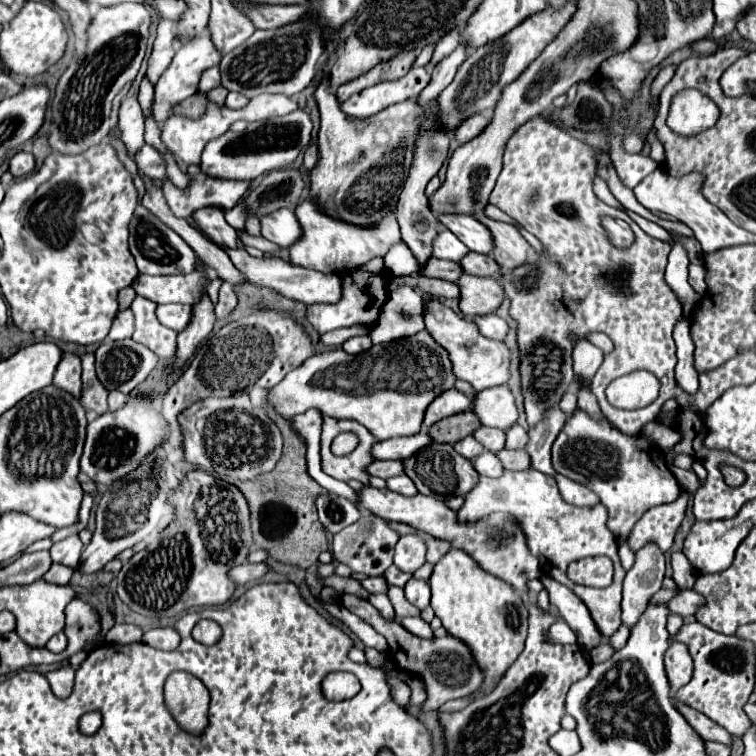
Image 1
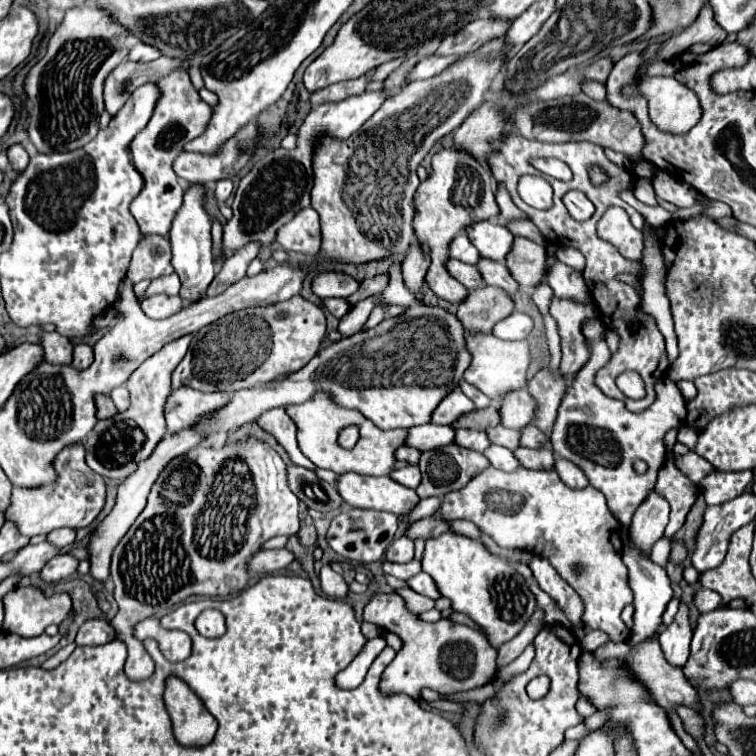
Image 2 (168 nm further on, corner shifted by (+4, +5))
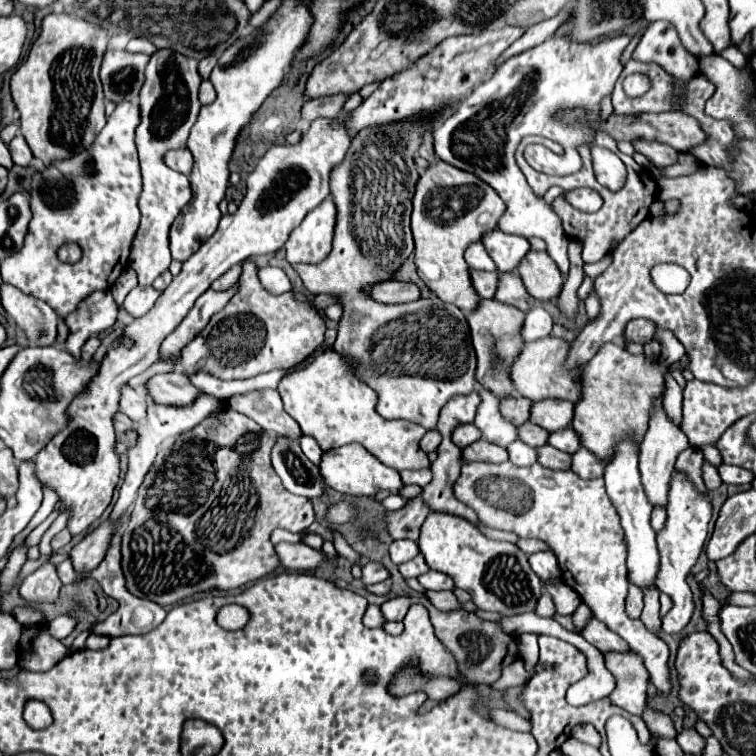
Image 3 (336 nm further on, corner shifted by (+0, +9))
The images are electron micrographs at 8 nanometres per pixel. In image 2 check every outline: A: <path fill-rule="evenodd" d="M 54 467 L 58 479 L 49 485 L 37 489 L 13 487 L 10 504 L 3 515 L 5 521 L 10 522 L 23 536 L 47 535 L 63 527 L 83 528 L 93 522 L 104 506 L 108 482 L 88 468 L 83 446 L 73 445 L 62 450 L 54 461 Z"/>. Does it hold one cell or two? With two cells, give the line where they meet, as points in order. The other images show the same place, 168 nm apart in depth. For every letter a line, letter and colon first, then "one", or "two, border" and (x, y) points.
A: one

